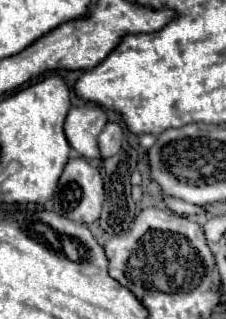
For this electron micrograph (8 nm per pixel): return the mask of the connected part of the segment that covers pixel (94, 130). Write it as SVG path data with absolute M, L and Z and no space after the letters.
M99 105L73 107L65 119L65 137L69 145L85 159L99 159L97 135L107 123L105 111Z

